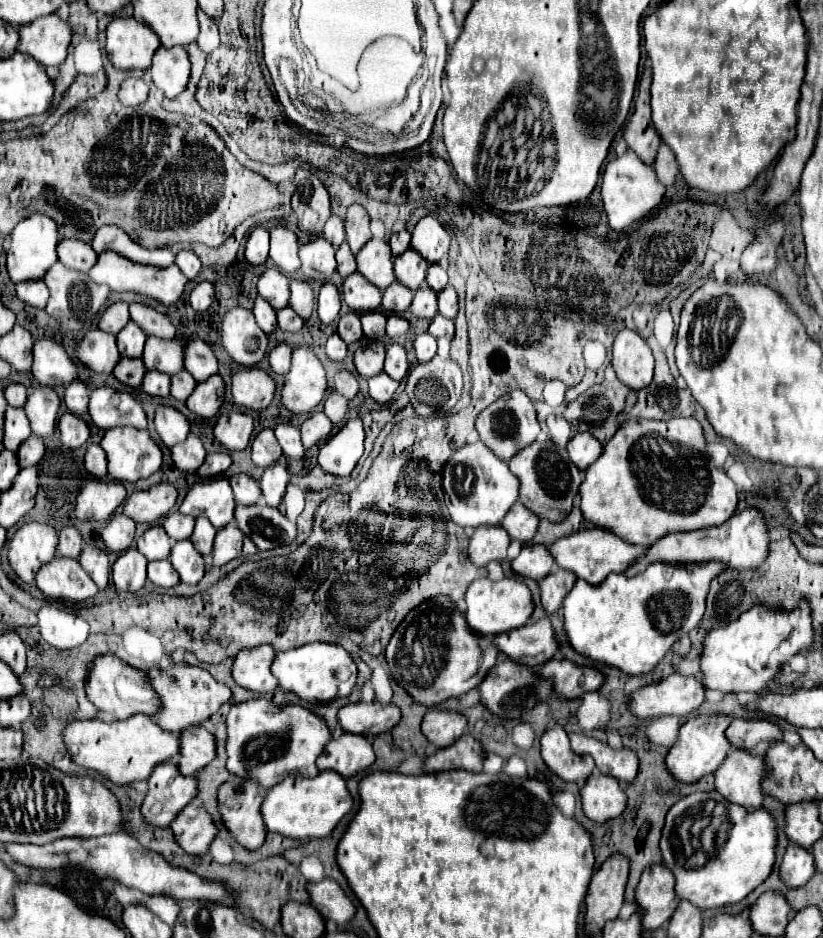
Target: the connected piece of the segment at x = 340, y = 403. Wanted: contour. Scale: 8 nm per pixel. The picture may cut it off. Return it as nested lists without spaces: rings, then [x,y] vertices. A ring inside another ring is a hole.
[[[332,391],[332,393],[326,397],[322,411],[326,413],[326,417],[328,417],[332,423],[340,423],[340,421],[346,417],[346,413],[348,413],[348,401],[346,401],[342,395],[338,395],[336,391]]]

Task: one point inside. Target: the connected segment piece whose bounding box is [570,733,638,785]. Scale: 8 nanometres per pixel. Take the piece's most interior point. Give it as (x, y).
(623, 765)

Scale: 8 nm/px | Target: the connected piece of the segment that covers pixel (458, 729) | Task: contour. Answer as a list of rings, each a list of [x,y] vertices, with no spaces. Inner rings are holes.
[[[430,709],[422,721],[422,735],[438,749],[452,745],[466,729],[466,719],[456,711]]]

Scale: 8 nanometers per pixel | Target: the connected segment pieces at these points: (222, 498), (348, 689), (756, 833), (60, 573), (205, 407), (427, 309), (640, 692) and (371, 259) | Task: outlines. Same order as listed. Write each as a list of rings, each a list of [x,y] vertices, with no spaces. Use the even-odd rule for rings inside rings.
[[[216,479],[192,485],[180,505],[180,513],[192,517],[204,515],[216,529],[222,529],[232,523],[234,507],[236,503],[228,479]]]
[[[310,643],[298,649],[278,651],[270,671],[284,693],[294,693],[306,703],[328,703],[338,697],[348,697],[356,685],[356,665],[352,655],[332,643]]]
[[[718,791],[692,793],[670,807],[662,829],[660,851],[664,865],[674,873],[676,897],[680,901],[690,901],[702,911],[716,909],[742,901],[770,875],[776,857],[776,823],[768,811],[756,809],[754,813],[748,813],[744,807],[726,801]]]
[[[54,557],[50,563],[42,565],[34,583],[44,595],[74,603],[86,601],[98,593],[98,587],[80,567],[78,559],[68,557]]]
[[[214,375],[196,385],[192,395],[186,399],[186,407],[202,419],[212,419],[224,401],[224,381]]]
[[[422,285],[416,293],[414,293],[414,301],[410,305],[410,311],[416,317],[424,317],[424,319],[432,319],[436,315],[436,293],[428,287]]]
[[[668,675],[666,679],[636,689],[630,695],[628,711],[638,719],[676,715],[686,717],[704,703],[704,687],[696,677]]]
[[[370,239],[356,253],[358,271],[378,289],[386,289],[394,281],[394,255],[390,245],[382,245],[382,239]]]

